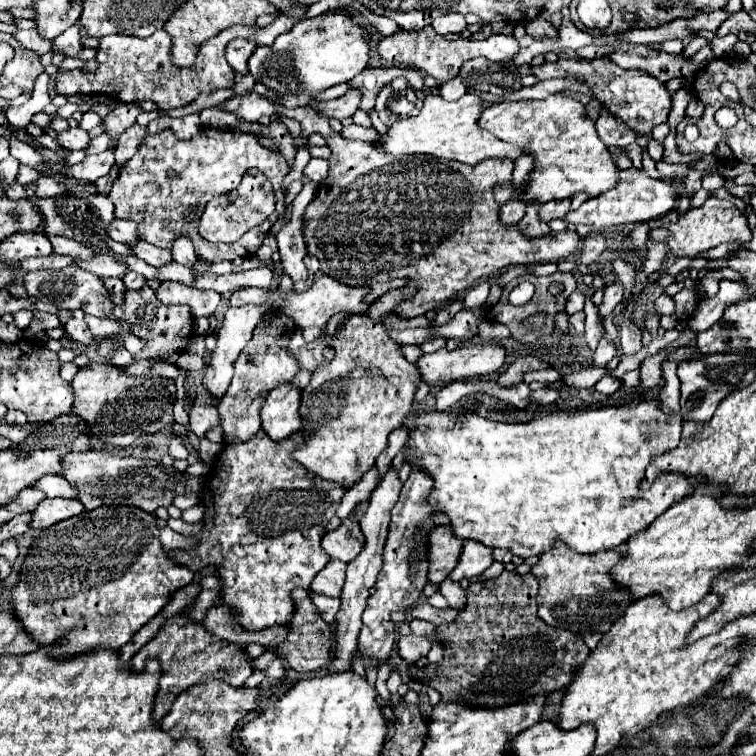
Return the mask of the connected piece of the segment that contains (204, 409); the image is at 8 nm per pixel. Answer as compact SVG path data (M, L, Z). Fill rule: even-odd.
M200 404L200 406L192 406L188 412L190 418L190 426L188 430L194 432L198 438L204 438L206 430L218 426L218 408L212 404Z

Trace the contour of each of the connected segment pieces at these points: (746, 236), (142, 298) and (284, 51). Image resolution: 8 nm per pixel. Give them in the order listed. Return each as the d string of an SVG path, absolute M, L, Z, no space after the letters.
M710 196L702 208L684 212L678 218L678 222L674 222L674 224L670 224L666 228L650 230L648 232L648 240L664 242L668 246L668 252L672 256L676 256L676 258L682 258L682 256L698 258L702 252L708 252L710 248L716 248L722 242L732 242L732 240L750 242L752 240L752 232L748 228L746 216L730 200L718 200L718 198Z
M144 286L140 290L126 290L124 302L116 304L112 312L118 320L124 320L130 324L130 330L134 336L146 342L146 346L142 348L142 354L138 354L138 358L142 360L164 362L168 354L176 354L184 350L188 340L194 338L194 316L190 312L190 306L166 306L156 298L150 286Z
M322 14L296 24L286 34L280 34L272 46L258 46L248 58L248 70L254 78L262 78L264 84L278 94L316 92L348 82L362 72L368 62L368 50L368 30L358 26L352 16Z

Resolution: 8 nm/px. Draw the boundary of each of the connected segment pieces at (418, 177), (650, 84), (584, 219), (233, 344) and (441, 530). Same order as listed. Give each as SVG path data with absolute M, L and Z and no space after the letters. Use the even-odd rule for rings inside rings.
M252 92L243 96L235 96L223 102L219 108L236 114L250 122L257 122L262 116L279 113L300 122L304 134L294 138L292 144L296 150L308 146L308 138L312 134L324 136L330 148L330 170L328 176L318 184L314 200L308 204L304 212L304 222L308 222L308 230L304 236L308 240L308 254L320 260L320 270L346 286L368 286L374 280L386 282L392 278L408 278L416 284L416 294L412 298L402 300L394 314L400 318L422 316L428 310L440 308L444 302L462 294L466 286L480 280L482 276L496 274L508 266L530 266L538 262L558 262L560 258L568 258L578 252L580 236L576 232L564 230L560 234L548 234L544 238L528 238L518 226L502 226L498 220L498 204L492 196L492 186L500 180L512 178L514 162L508 158L488 158L478 162L476 166L466 166L460 162L444 162L440 158L428 154L412 154L412 156L392 156L384 154L380 146L362 142L362 140L346 140L338 132L328 126L328 120L310 108L284 108L270 102Z
M560 58L558 62L542 62L540 66L532 66L532 74L538 80L548 78L562 78L562 76L576 76L584 82L588 82L596 94L596 98L610 110L610 114L624 124L628 124L638 134L650 134L656 124L662 124L668 120L670 112L670 94L658 78L652 78L650 74L644 74L644 70L624 70L616 64L612 64L608 58L596 58L596 60L566 60Z
M632 166L620 172L620 182L612 190L596 198L588 198L578 210L570 210L564 220L568 224L586 224L594 232L598 232L610 226L620 226L630 222L650 222L662 218L672 208L676 208L676 202L678 202L678 186L674 180L654 180L644 170Z
M240 306L240 308L228 308L226 314L224 314L224 322L222 322L222 328L218 330L216 338L218 338L218 344L216 348L212 350L212 356L206 364L206 372L204 372L204 378L202 378L202 386L214 396L214 400L218 402L228 386L230 386L230 380L232 380L232 374L234 374L234 362L236 358L240 356L240 350L248 344L248 340L252 338L252 330L256 328L258 320L262 318L264 314L264 308L260 306Z
M436 526L434 530L430 530L428 536L430 536L428 582L440 584L456 566L460 548L462 548L462 540L456 538L448 526Z

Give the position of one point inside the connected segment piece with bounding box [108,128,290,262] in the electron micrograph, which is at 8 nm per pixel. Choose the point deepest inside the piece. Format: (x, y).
(162, 187)

